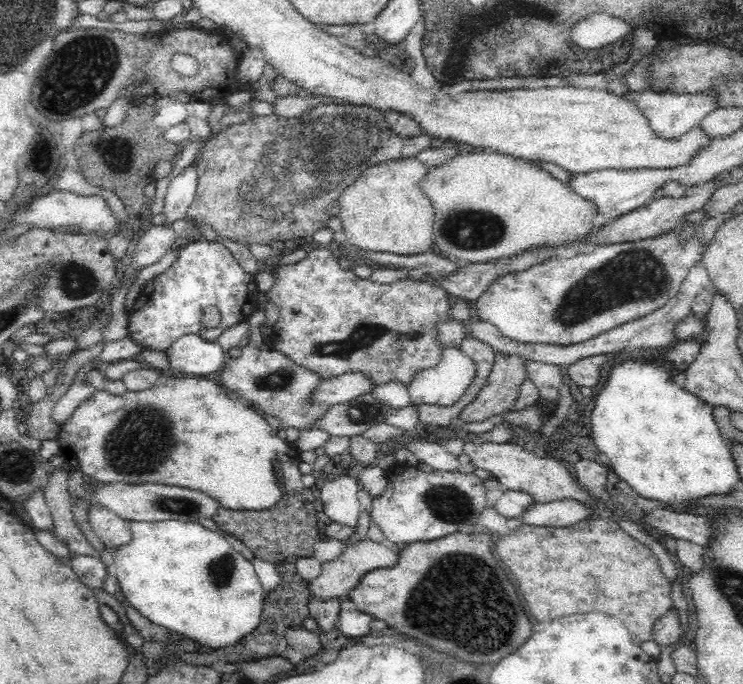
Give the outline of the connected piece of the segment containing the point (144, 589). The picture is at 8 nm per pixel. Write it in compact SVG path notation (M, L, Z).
M168 519L154 522L131 522L131 542L108 555L112 572L121 587L122 600L142 617L159 627L195 640L198 644L220 648L236 644L261 623L265 590L251 561L226 542L218 532L199 523Z

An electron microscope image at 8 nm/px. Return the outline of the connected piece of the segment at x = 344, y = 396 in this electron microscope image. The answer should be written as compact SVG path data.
M346 372L340 376L326 378L318 384L312 399L330 407L335 404L344 404L361 394L370 393L374 388L370 379L369 376L359 372Z

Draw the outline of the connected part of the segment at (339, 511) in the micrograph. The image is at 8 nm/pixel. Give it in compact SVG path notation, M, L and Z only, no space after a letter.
M340 476L332 482L319 484L316 487L317 498L324 505L324 514L331 522L344 526L357 526L360 516L358 480L348 476Z

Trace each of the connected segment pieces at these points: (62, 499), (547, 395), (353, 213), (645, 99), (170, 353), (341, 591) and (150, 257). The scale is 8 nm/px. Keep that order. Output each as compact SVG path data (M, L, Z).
M51 469L48 487L42 490L53 520L51 534L60 546L65 545L75 555L104 557L91 547L76 525L68 489L66 474Z
M524 359L526 378L530 379L538 388L540 398L552 403L558 400L558 390L566 381L564 368L555 364L544 364Z
M416 157L392 159L374 164L345 188L338 201L338 217L342 219L347 246L395 255L417 255L431 250L434 207L417 186L427 168Z
M650 90L625 94L624 98L628 99L628 102L636 104L638 111L648 119L651 130L665 140L678 140L680 136L688 134L694 126L698 125L706 114L717 109L716 99L711 98L709 94L687 95L686 93L670 92L663 94Z
M184 335L173 342L166 350L169 368L192 374L206 376L220 372L224 366L226 351L216 341L204 340L202 336Z
M369 538L363 542L348 545L346 550L334 560L321 563L320 574L307 583L309 593L318 600L340 597L352 590L366 573L377 568L393 567L398 562L400 549L401 546L396 544L393 548L387 548L383 542L372 542Z
M154 225L142 235L132 253L131 262L135 270L158 262L170 248L174 248L179 239L174 229L168 225Z

